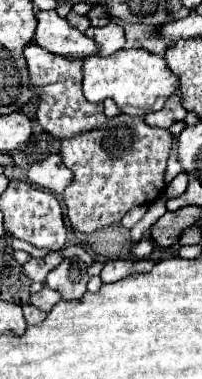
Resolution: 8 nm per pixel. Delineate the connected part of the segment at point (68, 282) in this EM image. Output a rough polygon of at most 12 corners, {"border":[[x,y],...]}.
{"border":[[75,259],[47,275],[45,285],[61,299],[75,301],[85,295],[87,267]]}

